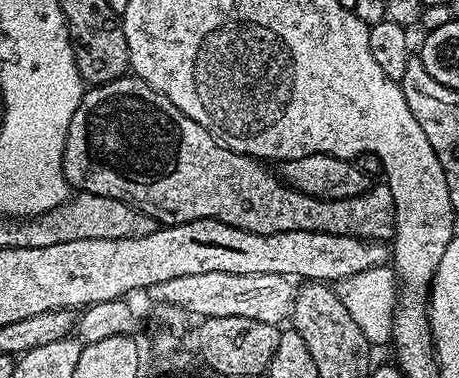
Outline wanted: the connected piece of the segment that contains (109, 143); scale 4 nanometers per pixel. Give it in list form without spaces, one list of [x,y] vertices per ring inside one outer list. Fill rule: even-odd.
[[[117,77],[103,85],[87,88],[80,107],[68,123],[66,146],[62,156],[62,174],[71,190],[120,199],[136,207],[162,225],[179,225],[192,219],[220,219],[232,227],[253,233],[287,233],[288,231],[324,231],[349,237],[365,237],[389,242],[394,235],[394,196],[390,186],[379,183],[352,199],[325,201],[298,193],[277,176],[266,173],[259,158],[232,151],[217,141],[200,123],[188,119],[164,95],[160,95],[139,77]]]

